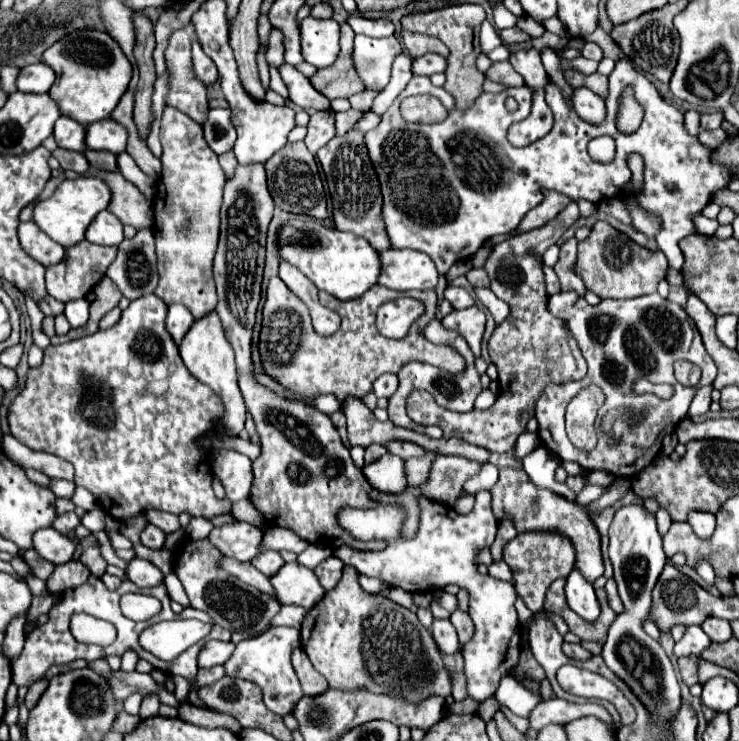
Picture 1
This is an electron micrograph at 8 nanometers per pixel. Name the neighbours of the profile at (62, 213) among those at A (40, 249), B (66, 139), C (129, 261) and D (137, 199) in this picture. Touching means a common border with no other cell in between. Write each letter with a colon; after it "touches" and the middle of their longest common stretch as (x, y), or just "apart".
A: touches (47, 235)
B: apart
C: apart
D: touches (104, 183)

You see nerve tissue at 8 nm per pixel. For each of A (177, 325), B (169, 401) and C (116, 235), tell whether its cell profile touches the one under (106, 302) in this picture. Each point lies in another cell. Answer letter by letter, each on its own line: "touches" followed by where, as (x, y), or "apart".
A: apart
B: touches (74, 338)
C: apart

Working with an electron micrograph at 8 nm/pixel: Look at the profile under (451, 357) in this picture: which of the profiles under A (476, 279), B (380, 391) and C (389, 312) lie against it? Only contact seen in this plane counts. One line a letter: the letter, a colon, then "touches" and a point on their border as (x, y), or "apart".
A: apart
B: touches (379, 375)
C: touches (409, 327)

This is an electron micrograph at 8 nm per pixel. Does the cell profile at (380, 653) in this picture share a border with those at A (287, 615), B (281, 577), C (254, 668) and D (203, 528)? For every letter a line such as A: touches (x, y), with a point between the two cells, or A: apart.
A: touches (303, 619)
B: touches (318, 602)
C: touches (299, 637)
D: apart

